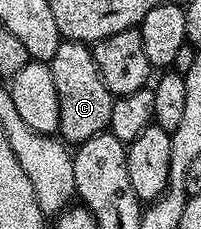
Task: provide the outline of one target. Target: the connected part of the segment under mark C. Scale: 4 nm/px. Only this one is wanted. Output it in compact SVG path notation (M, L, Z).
M62 40L59 51L47 62L51 79L55 79L55 95L59 97L60 140L76 147L95 135L106 132L111 119L113 93L107 91L95 67L93 50L86 42Z

